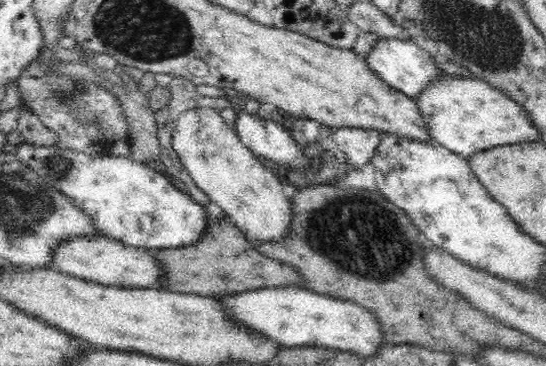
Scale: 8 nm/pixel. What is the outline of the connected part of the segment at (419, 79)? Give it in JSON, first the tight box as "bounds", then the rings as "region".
{"bounds":[363,38,444,97],"region":[[[381,38],[377,44],[373,45],[375,48],[369,50],[369,54],[363,55],[369,69],[373,69],[385,83],[410,97],[419,97],[427,86],[431,86],[435,80],[439,80],[439,76],[444,74],[443,70],[437,67],[437,60],[443,59],[435,51],[429,53],[412,40]]]}

